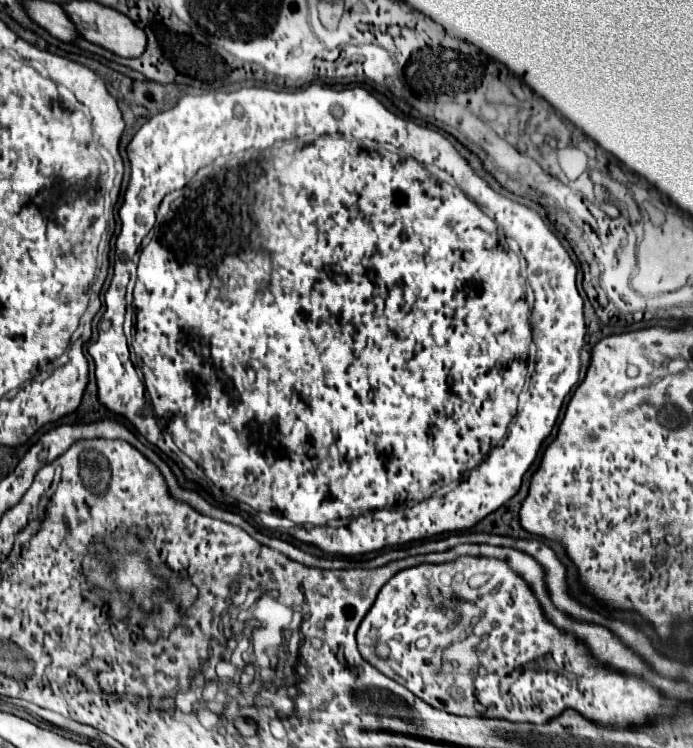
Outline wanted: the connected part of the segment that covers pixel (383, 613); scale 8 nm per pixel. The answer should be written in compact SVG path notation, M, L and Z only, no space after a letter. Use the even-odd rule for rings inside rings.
M466 556L450 564L420 564L398 572L382 586L374 606L364 616L356 632L356 642L362 658L376 666L384 676L400 682L408 690L416 692L416 696L424 702L448 710L450 714L482 714L486 718L544 724L562 710L574 708L600 724L643 726L646 722L660 718L662 714L670 714L674 708L644 680L618 674L616 670L596 664L584 644L580 644L572 634L554 628L544 618L542 610L538 610L538 600L528 590L528 584L518 578L518 574L506 562L492 558ZM474 576L484 576L484 582L480 586L470 586L470 578ZM468 636L474 638L472 652L480 662L472 666L472 662L454 660L454 664L446 668L446 648L466 640ZM378 642L386 642L390 646L390 656L386 660L376 656L374 648Z

